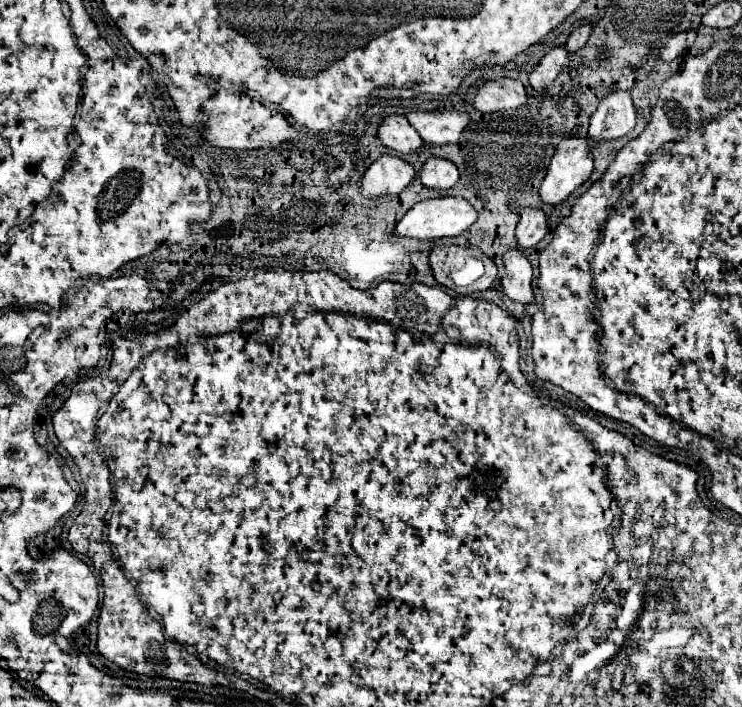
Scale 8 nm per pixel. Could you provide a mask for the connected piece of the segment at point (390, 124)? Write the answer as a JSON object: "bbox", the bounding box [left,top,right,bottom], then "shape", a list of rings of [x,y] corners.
{"bbox":[378,114,422,154],"shape":[[[390,114],[382,120],[378,126],[378,138],[384,146],[408,154],[408,152],[418,152],[422,146],[420,134],[412,130],[410,122],[406,120],[404,114]]]}

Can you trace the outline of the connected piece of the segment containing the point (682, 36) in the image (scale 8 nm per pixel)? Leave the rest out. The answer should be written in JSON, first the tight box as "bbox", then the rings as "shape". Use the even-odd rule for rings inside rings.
{"bbox":[660,30,696,62],"shape":[[[694,30],[678,32],[678,34],[672,36],[672,38],[668,40],[668,44],[660,50],[660,58],[662,58],[662,60],[668,60],[668,62],[674,60],[678,54],[682,54],[684,50],[688,50],[688,48],[692,46],[694,38],[696,38],[696,32],[694,32]]]}

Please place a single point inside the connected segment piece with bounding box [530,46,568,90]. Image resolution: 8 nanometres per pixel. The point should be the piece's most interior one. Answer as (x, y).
(551, 63)

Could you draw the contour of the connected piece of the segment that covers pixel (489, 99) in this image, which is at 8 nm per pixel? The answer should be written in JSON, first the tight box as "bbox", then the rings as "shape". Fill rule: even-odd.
{"bbox":[474,78,526,112],"shape":[[[498,78],[482,84],[474,98],[474,108],[480,112],[496,112],[518,108],[526,102],[526,88],[520,80]]]}

